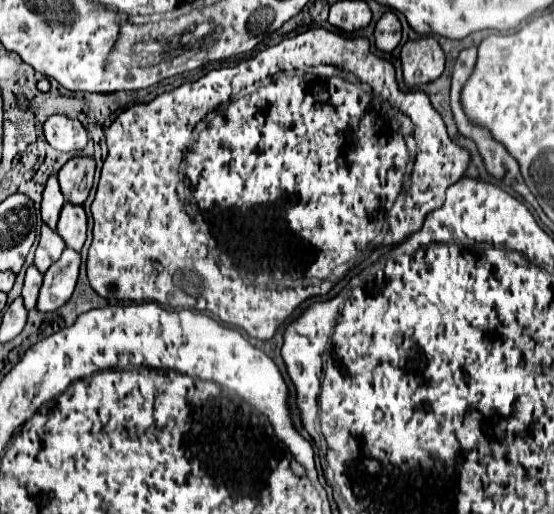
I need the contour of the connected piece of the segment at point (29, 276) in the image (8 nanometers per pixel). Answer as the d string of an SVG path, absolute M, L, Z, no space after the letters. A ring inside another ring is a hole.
M34 265L28 267L28 271L26 271L26 279L24 279L24 289L22 289L22 297L24 297L24 305L26 305L26 309L36 307L38 291L40 291L42 279L44 279L44 275L42 275Z

